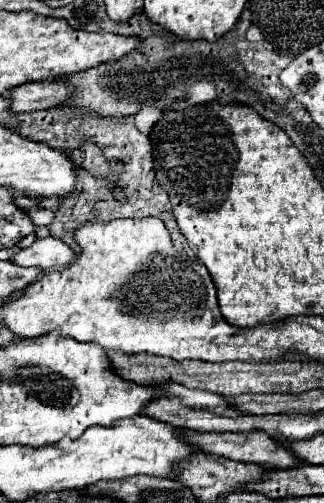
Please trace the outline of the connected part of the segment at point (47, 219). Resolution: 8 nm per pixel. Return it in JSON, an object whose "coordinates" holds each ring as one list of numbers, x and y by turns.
{"coordinates":[[31,207,31,209,23,209,23,213,35,223,35,225,49,225,53,221,53,211,43,209,43,207]]}

